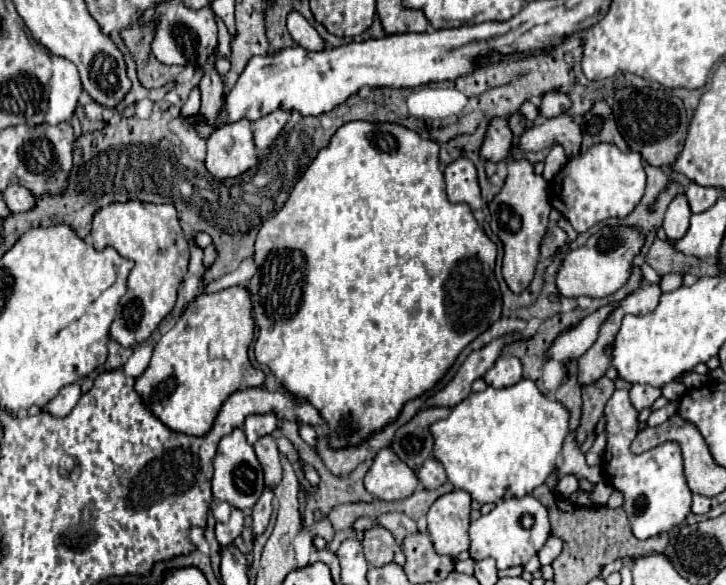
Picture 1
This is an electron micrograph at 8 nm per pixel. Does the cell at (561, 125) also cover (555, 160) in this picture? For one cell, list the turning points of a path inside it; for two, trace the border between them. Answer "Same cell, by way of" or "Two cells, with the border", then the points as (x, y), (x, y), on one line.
Two cells, with the border (550, 149), (552, 146), (554, 146), (554, 144), (561, 144), (564, 147), (566, 156), (569, 159)

